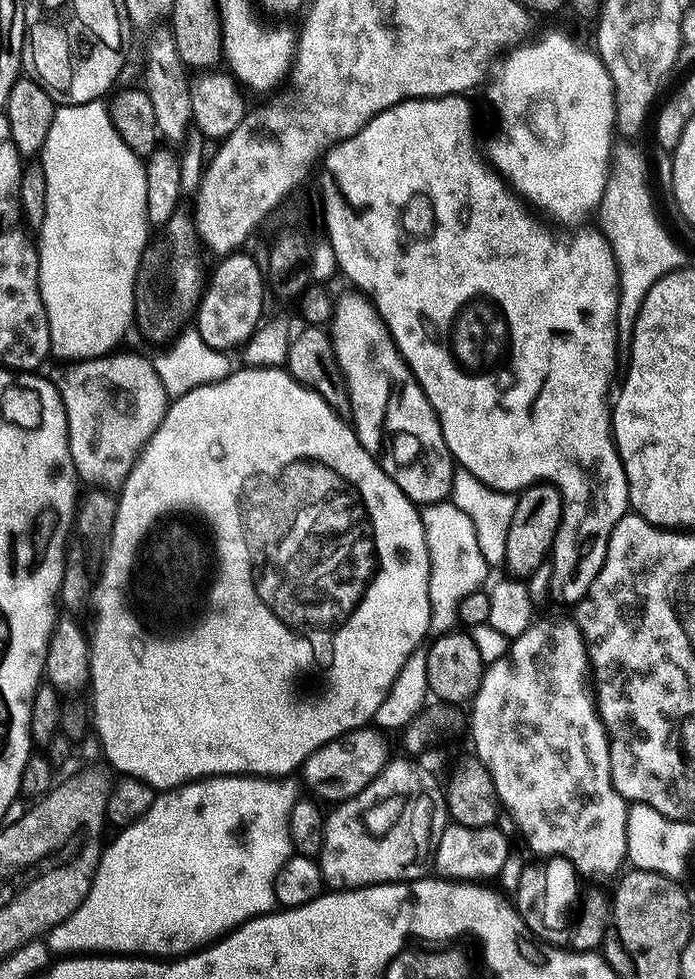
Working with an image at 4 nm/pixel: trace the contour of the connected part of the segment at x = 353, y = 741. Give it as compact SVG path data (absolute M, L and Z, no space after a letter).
M365 726L355 728L314 750L310 758L306 758L302 765L304 772L304 784L309 788L311 795L317 801L332 800L339 802L354 798L388 764L390 753L388 753L388 744L384 741L385 733L375 726Z

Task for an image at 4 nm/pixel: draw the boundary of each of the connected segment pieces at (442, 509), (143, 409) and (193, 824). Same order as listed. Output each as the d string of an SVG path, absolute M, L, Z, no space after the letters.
M451 499L441 500L439 504L426 504L420 508L422 530L426 534L426 546L430 554L430 608L432 610L431 631L436 634L451 632L457 627L458 602L466 594L481 591L485 587L484 579L490 575L486 558L478 546L478 537L474 535L474 522L469 516L458 510Z
M118 353L69 363L72 365L54 376L55 386L67 414L71 460L75 464L77 475L83 483L86 481L90 486L102 488L118 488L123 485L140 449L161 424L170 403L170 398L166 395L149 357Z
M210 776L194 780L191 784L183 784L181 788L161 791L156 797L154 806L150 806L150 810L146 810L146 814L142 814L138 822L134 822L128 828L119 829L115 833L116 837L112 841L111 839L107 841L106 847L101 851L92 885L82 906L78 906L78 910L74 910L70 918L58 922L58 926L47 932L46 943L49 952L59 954L61 957L73 954L131 954L136 958L186 956L211 944L214 940L219 940L224 933L232 931L239 924L245 924L255 916L264 916L273 911L277 907L274 898L274 878L278 870L282 870L284 863L294 855L290 842L290 810L294 810L294 802L298 798L294 781L292 778L266 776Z

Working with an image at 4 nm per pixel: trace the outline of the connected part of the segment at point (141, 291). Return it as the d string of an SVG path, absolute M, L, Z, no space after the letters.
M177 214L170 218L170 222L162 226L164 232L160 240L153 239L144 250L144 257L140 260L140 269L136 275L136 315L135 327L141 328L152 340L169 341L188 321L196 311L201 295L206 287L206 272L200 269L200 260L196 257L198 237L196 222L191 215Z

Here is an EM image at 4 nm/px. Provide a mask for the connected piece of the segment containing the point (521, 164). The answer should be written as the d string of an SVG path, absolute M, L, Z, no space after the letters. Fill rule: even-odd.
M548 32L545 36L540 36L537 40L532 40L529 44L520 42L515 45L495 65L491 73L488 84L488 100L492 103L492 108L496 111L496 129L492 132L492 137L488 140L488 154L486 150L486 160L489 165L506 181L509 188L516 193L521 201L533 204L540 212L545 212L552 220L557 220L560 224L580 224L588 215L595 213L600 207L600 199L606 190L606 182L610 175L612 157L614 155L614 143L612 138L617 135L615 122L615 87L612 85L611 74L607 72L606 66L593 51L584 44L579 44L572 36L567 36L564 32Z

